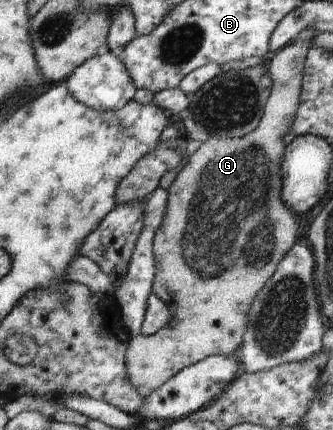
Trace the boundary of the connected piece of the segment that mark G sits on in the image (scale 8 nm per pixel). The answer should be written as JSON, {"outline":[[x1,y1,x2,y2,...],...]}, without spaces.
{"outline":[[304,29,290,45,279,49,270,60,269,73,273,82,258,127,241,138,206,140,167,189,166,213,152,245,156,269,152,293,166,303,170,321,154,335,140,333,131,337,125,353,128,379,144,398,185,367,210,356,237,354,246,333,248,310,254,297,274,275,279,261,302,239,298,216,290,211,290,207,280,197,280,167,285,149,282,137,290,133,300,105,304,64,316,34,314,29]]}

